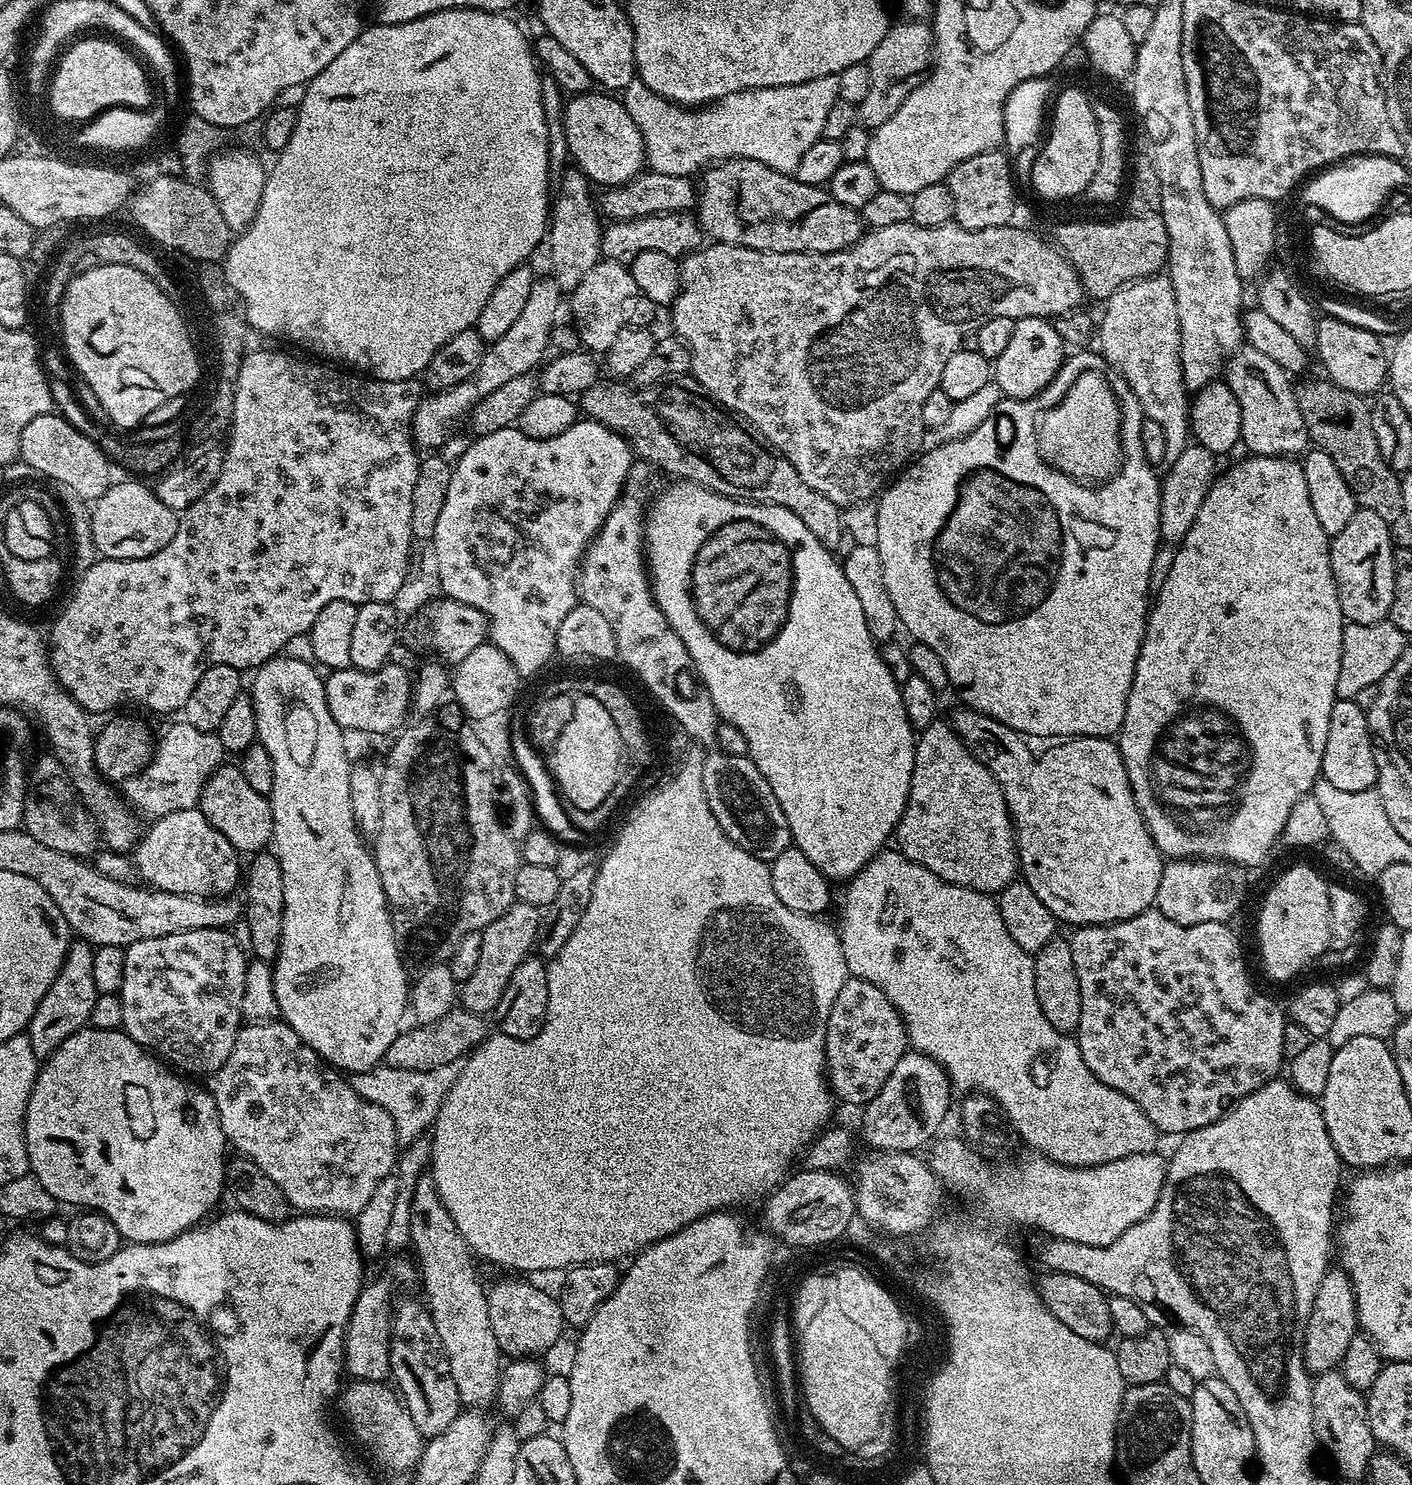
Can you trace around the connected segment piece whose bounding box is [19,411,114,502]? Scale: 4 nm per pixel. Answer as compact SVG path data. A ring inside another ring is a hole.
M55 411L42 414L27 423L20 435L19 459L25 460L34 471L49 476L54 483L69 488L78 499L87 502L95 502L114 480L113 465L103 450L86 438L86 434L74 430L74 426L70 426L70 422L66 422Z

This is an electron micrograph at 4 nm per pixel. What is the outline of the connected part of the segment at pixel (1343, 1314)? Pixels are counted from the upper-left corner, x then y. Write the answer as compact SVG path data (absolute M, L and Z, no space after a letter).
M1329 1270L1324 1273L1318 1286L1318 1294L1314 1298L1314 1306L1304 1331L1304 1365L1308 1367L1309 1373L1319 1374L1339 1369L1346 1354L1346 1346L1350 1346L1357 1335L1356 1292L1344 1271Z

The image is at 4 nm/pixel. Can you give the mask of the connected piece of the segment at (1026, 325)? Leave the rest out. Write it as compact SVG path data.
M1043 316L1022 318L1016 321L1014 335L1006 350L1002 350L994 362L994 382L1005 397L1025 400L1036 396L1053 380L1065 359L1065 342L1058 338L1058 330L1054 330L1051 319Z

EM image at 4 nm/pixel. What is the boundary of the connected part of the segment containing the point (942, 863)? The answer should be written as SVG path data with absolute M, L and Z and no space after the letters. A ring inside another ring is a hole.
M937 718L932 720L930 726L926 726L919 733L916 741L916 753L914 754L914 774L910 778L910 794L906 802L906 810L902 814L894 833L894 844L906 858L926 866L926 870L938 874L938 878L942 878L948 884L957 884L970 890L998 894L1004 887L1017 879L1020 857L1016 855L1016 830L1012 827L1012 816L1008 812L1006 798L1002 794L1000 784L994 778L994 774L988 766L980 761L979 756L973 756L970 749L960 741L960 735L952 729L952 725L947 719Z

